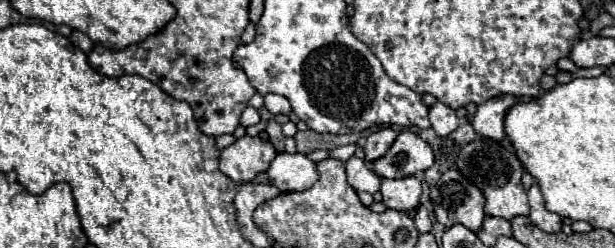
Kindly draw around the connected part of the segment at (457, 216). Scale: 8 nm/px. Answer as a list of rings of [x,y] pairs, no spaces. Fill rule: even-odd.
[[[450,168],[442,174],[436,186],[432,186],[430,198],[434,204],[436,220],[446,228],[464,224],[472,232],[478,232],[478,228],[482,226],[484,196],[456,168]]]

